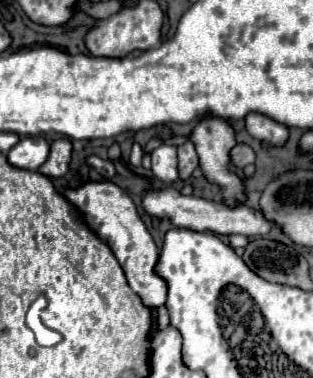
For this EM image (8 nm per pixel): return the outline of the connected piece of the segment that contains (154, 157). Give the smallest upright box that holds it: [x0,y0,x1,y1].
[151,144,179,184]

